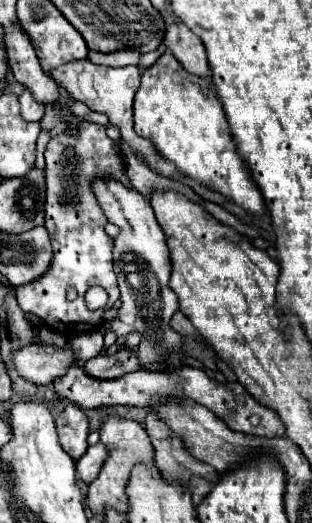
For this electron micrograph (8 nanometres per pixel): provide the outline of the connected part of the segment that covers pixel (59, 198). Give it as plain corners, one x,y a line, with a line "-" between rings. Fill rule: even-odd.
81,123
79,131
65,131
53,137
45,149
45,177
47,177
47,201
45,201
45,229
49,231
53,245
53,263
49,271
27,285
17,287
17,301
25,313
33,313
43,323
61,333
83,333
89,327
97,327
101,323
103,309
91,311
85,305
85,293
89,287
99,285
107,291
109,301
107,307
119,299
117,275
113,271
111,249
113,239
105,233
107,219
93,197
91,181
95,177
115,177
125,185
131,185
125,175
125,165
119,155
115,141
105,135
103,125
-
69,287
77,289
77,299
67,301
65,293

